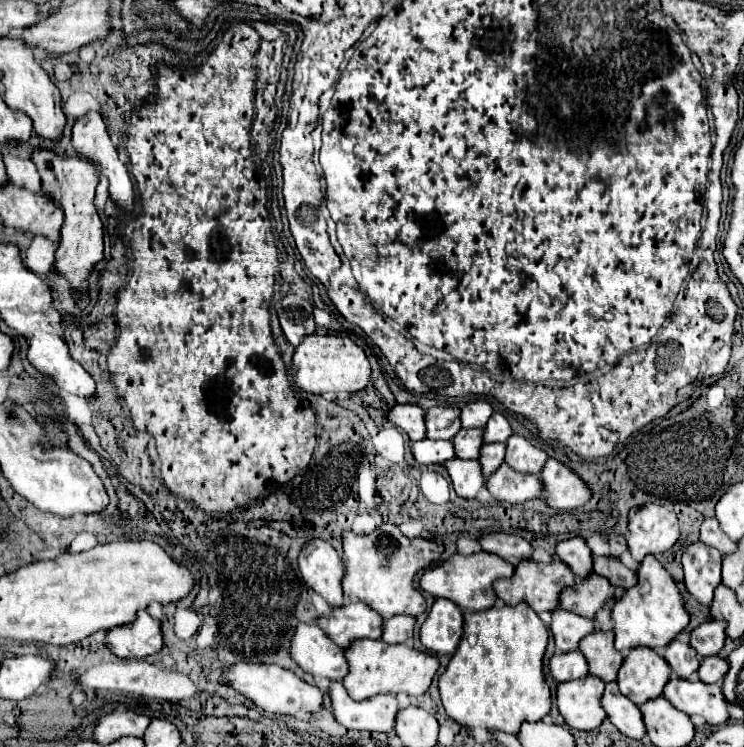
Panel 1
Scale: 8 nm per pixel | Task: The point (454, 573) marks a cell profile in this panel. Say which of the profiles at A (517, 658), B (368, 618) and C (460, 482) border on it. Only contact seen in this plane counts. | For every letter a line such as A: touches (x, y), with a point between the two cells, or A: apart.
A: touches (478, 610)
B: apart
C: apart

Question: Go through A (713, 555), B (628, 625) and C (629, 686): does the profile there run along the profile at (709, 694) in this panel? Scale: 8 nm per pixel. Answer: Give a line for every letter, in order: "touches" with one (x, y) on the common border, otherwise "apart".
A: apart
B: apart
C: touches (666, 682)

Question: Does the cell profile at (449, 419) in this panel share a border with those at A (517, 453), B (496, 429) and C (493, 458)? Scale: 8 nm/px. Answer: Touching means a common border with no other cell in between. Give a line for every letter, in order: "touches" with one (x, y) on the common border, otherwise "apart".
A: apart
B: apart
C: apart

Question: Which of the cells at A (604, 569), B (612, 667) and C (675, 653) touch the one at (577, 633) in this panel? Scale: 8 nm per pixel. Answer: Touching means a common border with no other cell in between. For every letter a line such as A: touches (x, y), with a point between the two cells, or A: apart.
A: apart
B: touches (583, 637)
C: apart

